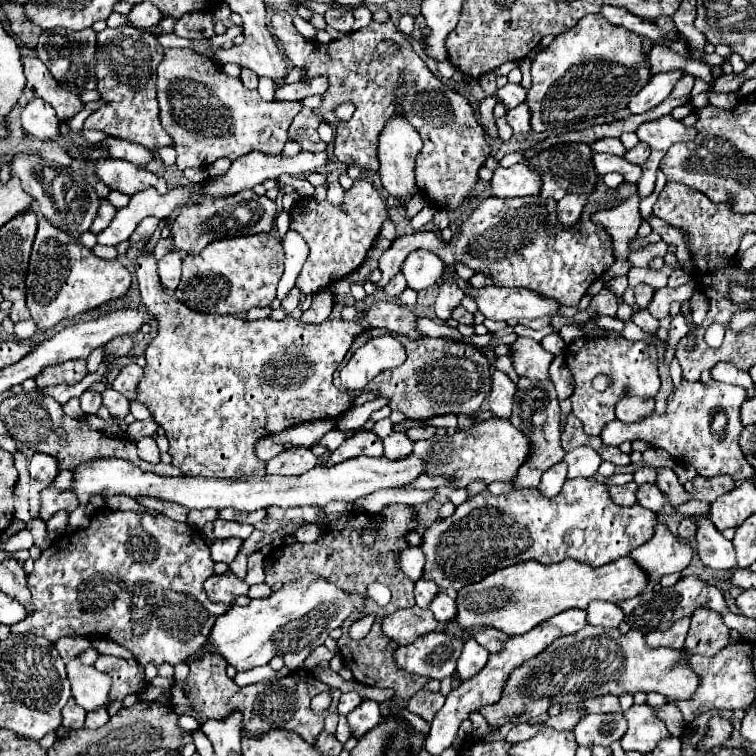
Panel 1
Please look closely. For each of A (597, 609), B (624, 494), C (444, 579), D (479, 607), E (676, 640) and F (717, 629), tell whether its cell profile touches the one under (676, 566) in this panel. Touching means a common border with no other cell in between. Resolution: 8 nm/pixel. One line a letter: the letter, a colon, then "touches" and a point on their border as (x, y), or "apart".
A: apart
B: apart
C: touches (648, 539)
D: touches (640, 567)
E: apart
F: apart

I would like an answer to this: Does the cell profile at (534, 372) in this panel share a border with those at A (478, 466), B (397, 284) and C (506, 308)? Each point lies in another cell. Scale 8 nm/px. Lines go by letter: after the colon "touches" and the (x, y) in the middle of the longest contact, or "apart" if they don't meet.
A: apart
B: apart
C: apart

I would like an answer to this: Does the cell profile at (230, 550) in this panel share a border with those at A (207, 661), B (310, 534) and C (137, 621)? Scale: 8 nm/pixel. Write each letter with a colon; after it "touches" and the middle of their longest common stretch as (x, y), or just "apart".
A: apart
B: apart
C: touches (210, 555)

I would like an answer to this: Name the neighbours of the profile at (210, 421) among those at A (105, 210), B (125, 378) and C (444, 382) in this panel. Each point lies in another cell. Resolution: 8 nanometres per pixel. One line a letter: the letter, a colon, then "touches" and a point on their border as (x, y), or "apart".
A: apart
B: touches (138, 383)
C: touches (407, 337)

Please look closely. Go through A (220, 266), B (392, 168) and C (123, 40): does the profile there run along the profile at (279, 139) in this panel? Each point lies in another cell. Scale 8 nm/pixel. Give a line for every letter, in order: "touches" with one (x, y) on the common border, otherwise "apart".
A: apart
B: apart
C: touches (157, 100)

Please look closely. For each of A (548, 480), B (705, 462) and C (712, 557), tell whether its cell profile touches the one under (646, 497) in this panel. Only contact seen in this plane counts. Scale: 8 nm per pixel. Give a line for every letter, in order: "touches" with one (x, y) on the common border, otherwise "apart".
A: apart
B: apart
C: apart

